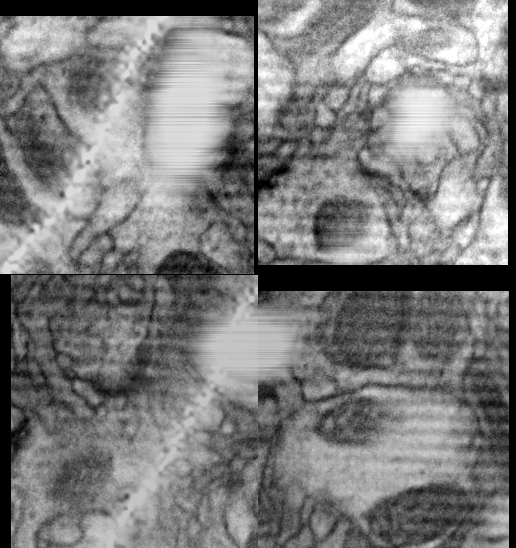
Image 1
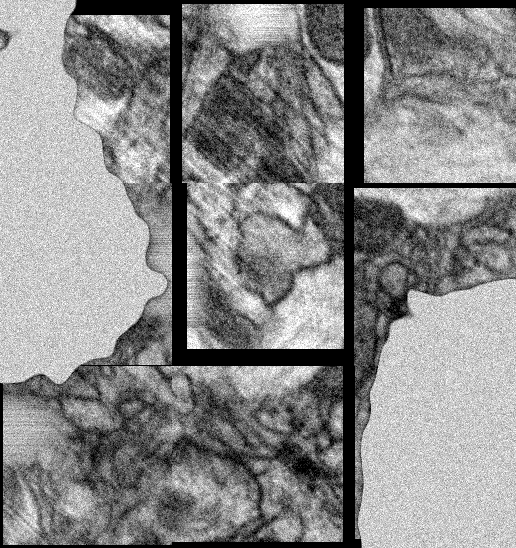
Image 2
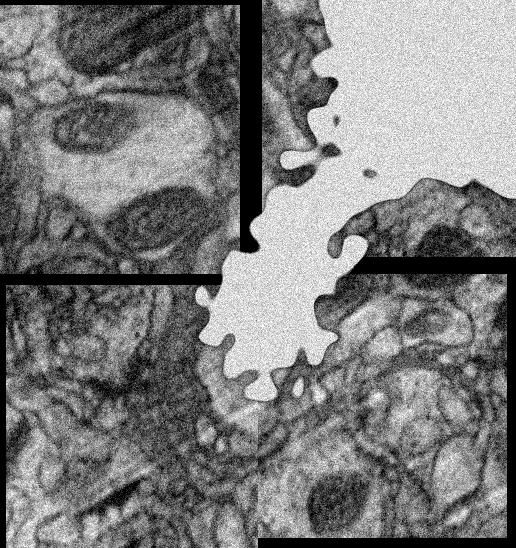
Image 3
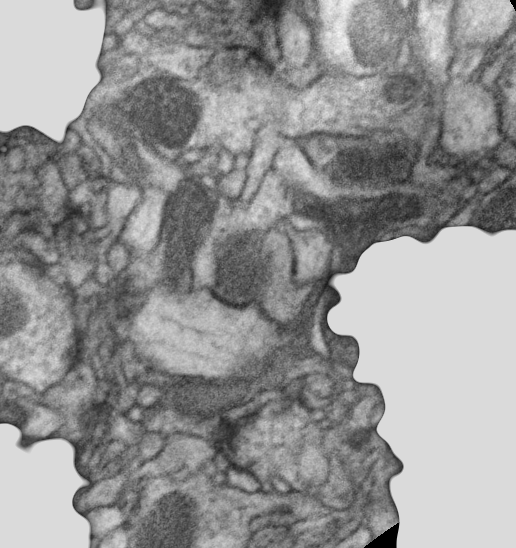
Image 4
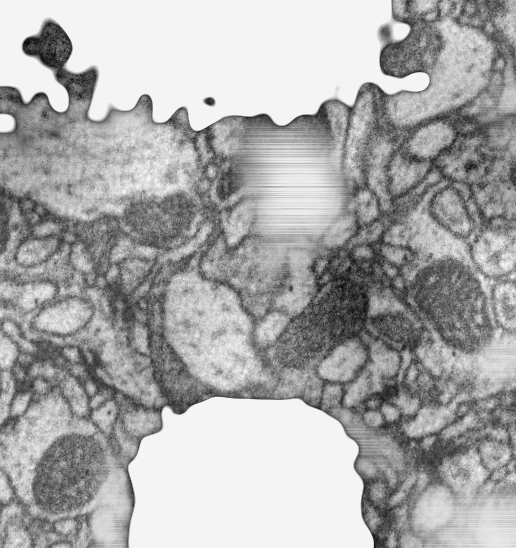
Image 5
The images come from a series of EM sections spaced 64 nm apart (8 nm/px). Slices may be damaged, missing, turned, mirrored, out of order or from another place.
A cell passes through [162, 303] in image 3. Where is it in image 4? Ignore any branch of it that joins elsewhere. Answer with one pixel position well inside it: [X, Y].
[311, 364]

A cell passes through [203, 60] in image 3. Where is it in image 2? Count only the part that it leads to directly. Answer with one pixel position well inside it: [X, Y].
[328, 107]

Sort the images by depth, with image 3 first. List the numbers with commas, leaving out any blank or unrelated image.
3, 1, 4, 2, 5

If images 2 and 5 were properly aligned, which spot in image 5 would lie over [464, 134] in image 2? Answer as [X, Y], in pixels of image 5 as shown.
[70, 126]

